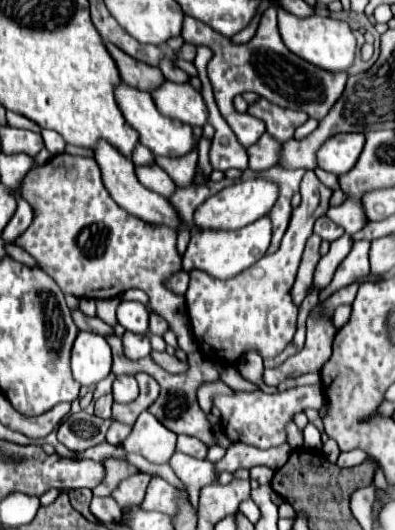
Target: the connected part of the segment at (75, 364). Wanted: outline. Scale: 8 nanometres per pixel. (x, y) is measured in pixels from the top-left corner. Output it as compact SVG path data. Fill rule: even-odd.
M79 332L71 354L73 378L81 386L93 386L111 372L111 348L107 340L93 332Z

